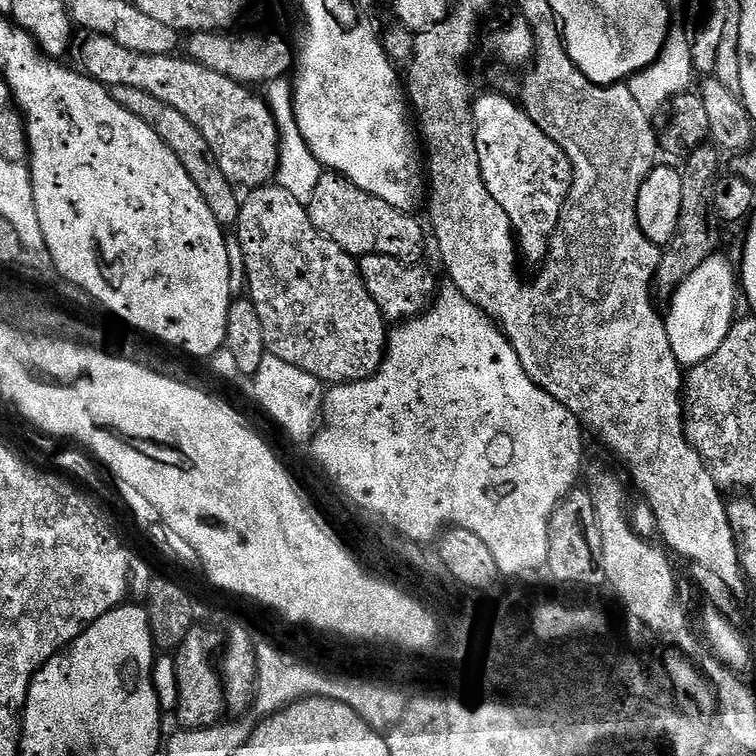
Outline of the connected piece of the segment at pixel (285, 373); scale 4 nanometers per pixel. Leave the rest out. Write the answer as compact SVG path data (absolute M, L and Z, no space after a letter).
M265 354L258 370L251 377L252 392L257 404L284 430L289 440L304 445L315 436L324 409L327 389L323 381L306 374L296 366L271 354Z

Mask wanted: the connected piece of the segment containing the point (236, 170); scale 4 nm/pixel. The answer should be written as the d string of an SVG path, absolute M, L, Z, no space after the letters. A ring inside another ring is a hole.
M88 34L85 37L84 49L80 52L81 58L84 59L84 65L82 65L84 75L103 84L109 90L117 88L119 85L131 86L134 89L146 90L159 101L174 106L180 114L190 119L190 122L193 122L194 126L201 131L203 138L210 145L215 161L222 169L222 174L233 184L233 187L241 189L244 187L244 190L251 190L265 187L275 179L280 160L281 135L278 133L275 114L263 97L256 98L249 87L238 84L232 79L226 78L225 75L207 70L201 64L187 58L136 53L120 46L110 36Z

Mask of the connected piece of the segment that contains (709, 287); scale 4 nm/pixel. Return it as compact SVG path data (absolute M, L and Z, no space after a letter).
M723 254L706 258L678 286L667 305L664 316L664 329L670 338L674 358L681 366L691 366L706 362L732 329L736 313L736 294L738 298L738 272Z

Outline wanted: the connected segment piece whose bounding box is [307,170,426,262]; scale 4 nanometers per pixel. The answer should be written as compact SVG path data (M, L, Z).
M331 170L323 173L307 210L316 229L326 238L338 242L338 246L351 256L359 258L379 254L395 260L416 262L424 252L426 228L416 221L415 215L399 212L394 206L382 202L382 198L374 198L374 194L354 186L354 182Z

